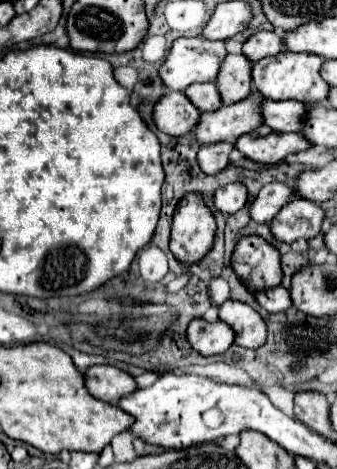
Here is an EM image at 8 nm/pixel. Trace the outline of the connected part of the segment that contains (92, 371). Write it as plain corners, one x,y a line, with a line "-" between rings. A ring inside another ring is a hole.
109,364
89,366
83,376
89,394
103,402
117,402
119,398
135,390
135,380
127,372

